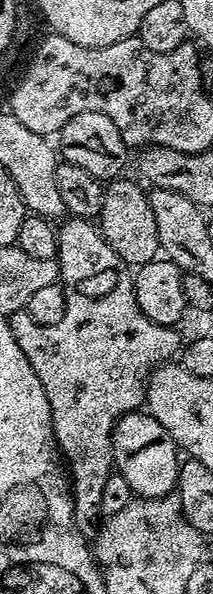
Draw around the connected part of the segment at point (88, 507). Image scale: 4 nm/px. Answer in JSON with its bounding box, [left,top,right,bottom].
[18,217,182,540]

